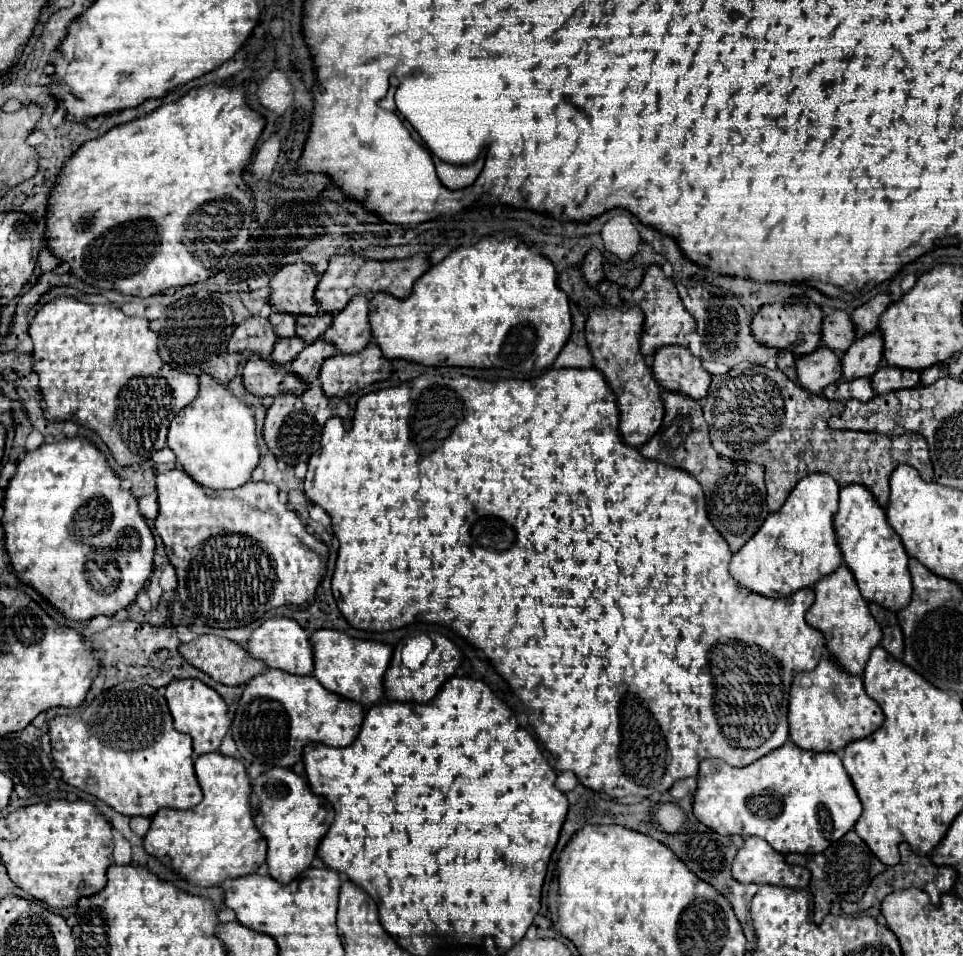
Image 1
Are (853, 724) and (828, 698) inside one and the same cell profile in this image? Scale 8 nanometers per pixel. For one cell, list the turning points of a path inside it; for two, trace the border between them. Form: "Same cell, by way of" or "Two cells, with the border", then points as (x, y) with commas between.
Same cell, by way of (840, 714)

